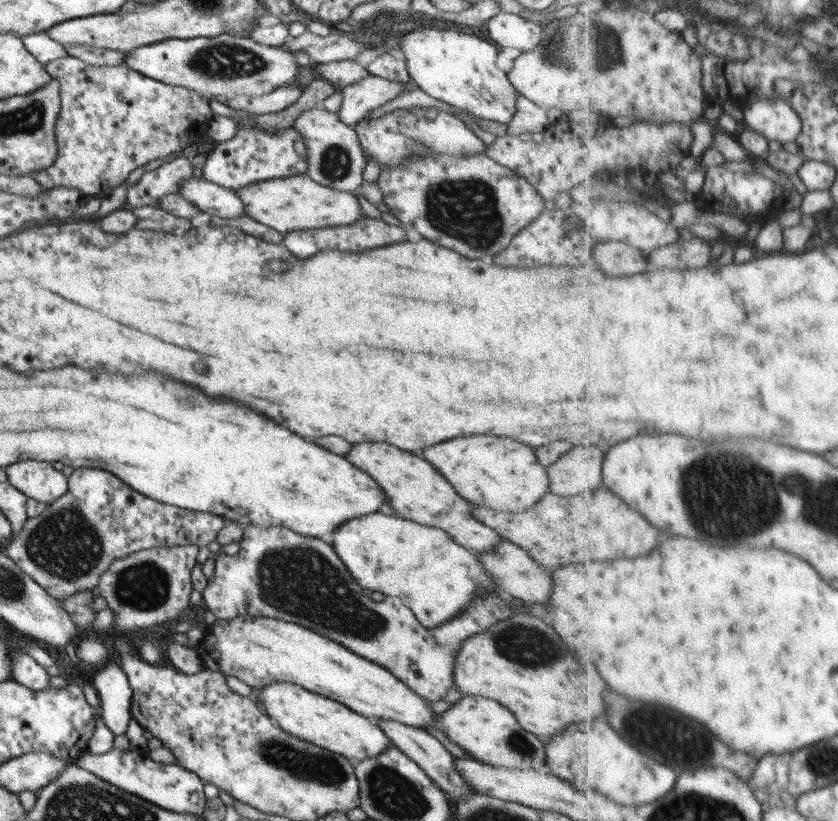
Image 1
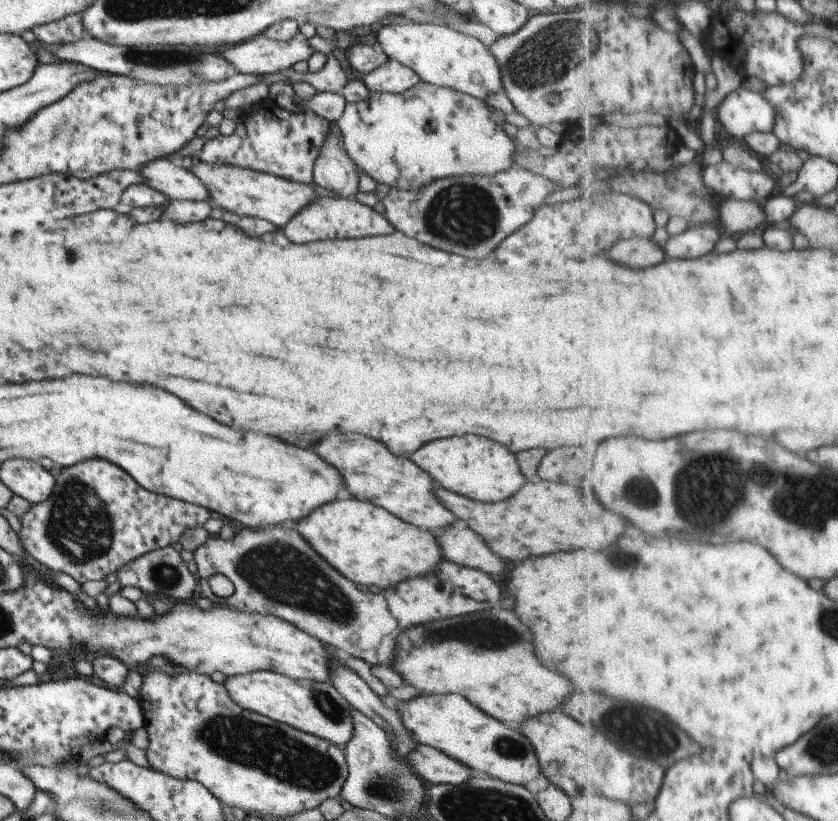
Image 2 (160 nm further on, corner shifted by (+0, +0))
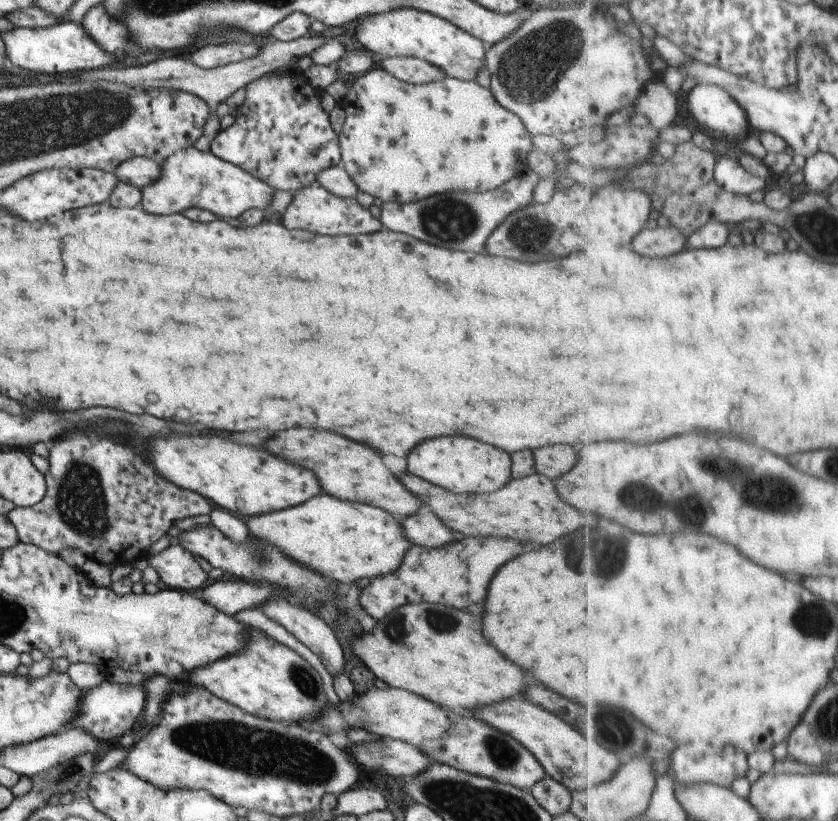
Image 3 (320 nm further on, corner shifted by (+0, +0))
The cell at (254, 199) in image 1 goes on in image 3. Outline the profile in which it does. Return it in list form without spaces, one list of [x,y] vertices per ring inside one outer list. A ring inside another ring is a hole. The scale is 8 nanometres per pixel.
[[[191,145],[170,154],[160,163],[159,176],[141,188],[141,206],[149,214],[175,214],[187,208],[203,208],[219,218],[239,216],[247,208],[261,208],[270,202],[272,188],[234,164],[217,158],[211,151],[200,151]]]

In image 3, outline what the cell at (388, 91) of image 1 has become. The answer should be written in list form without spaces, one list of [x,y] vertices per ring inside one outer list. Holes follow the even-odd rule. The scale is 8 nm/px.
[[[395,57],[378,61],[379,67],[399,80],[411,83],[430,83],[446,76],[438,66],[415,57]]]

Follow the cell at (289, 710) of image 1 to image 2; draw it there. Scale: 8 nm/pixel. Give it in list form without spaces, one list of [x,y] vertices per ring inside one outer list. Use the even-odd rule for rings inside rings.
[[[270,670],[227,675],[222,685],[229,698],[245,709],[343,748],[352,733],[349,704],[327,681],[294,679]]]

